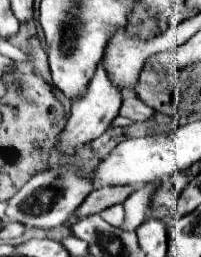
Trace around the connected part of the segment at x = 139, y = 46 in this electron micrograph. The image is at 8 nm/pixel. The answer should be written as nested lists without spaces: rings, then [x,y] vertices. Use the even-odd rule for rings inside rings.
[[[120,28],[108,42],[106,50],[106,68],[110,78],[120,86],[122,92],[130,92],[130,88],[136,86],[138,74],[142,64],[148,56],[166,50],[164,40],[152,38],[152,40],[138,40],[124,34],[124,28]]]

